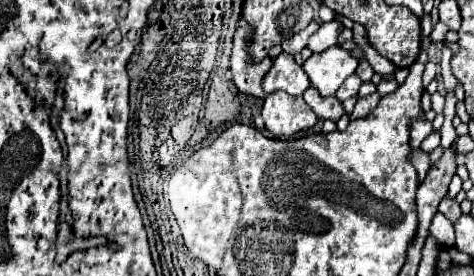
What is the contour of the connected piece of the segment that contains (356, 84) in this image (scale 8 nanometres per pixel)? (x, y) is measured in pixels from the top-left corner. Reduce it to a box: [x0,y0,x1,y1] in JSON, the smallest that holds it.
[335,75,361,103]

